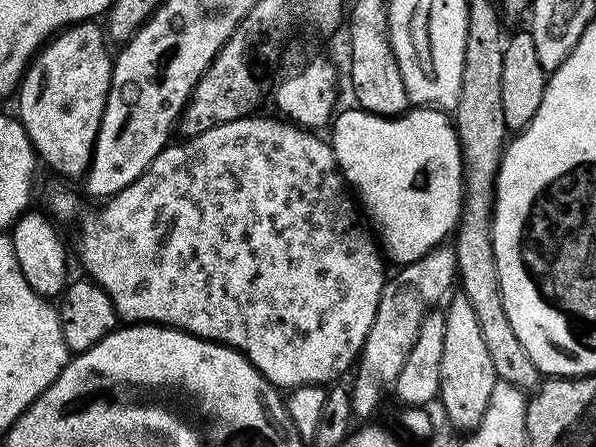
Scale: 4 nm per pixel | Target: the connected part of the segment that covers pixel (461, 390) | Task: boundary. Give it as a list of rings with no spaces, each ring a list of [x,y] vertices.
[[[458,292],[449,299],[450,307],[444,310],[444,356],[440,356],[440,403],[446,409],[451,422],[458,428],[475,429],[482,421],[490,403],[492,388],[499,382],[498,369],[492,364],[488,344],[480,332],[480,320],[476,318],[472,304],[465,294]]]

